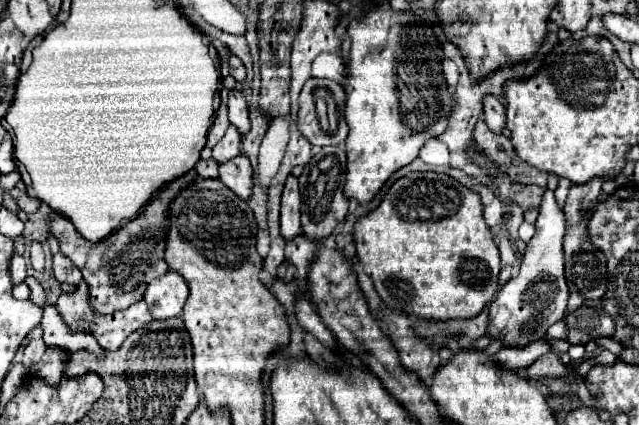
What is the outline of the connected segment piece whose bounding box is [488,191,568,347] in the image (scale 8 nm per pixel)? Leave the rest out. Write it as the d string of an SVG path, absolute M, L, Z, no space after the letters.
M546 191L540 203L536 235L528 241L520 271L512 277L490 303L488 333L510 347L524 347L538 341L546 329L558 321L568 303L568 285L562 273L562 237L566 229L564 209L556 203L552 191Z

